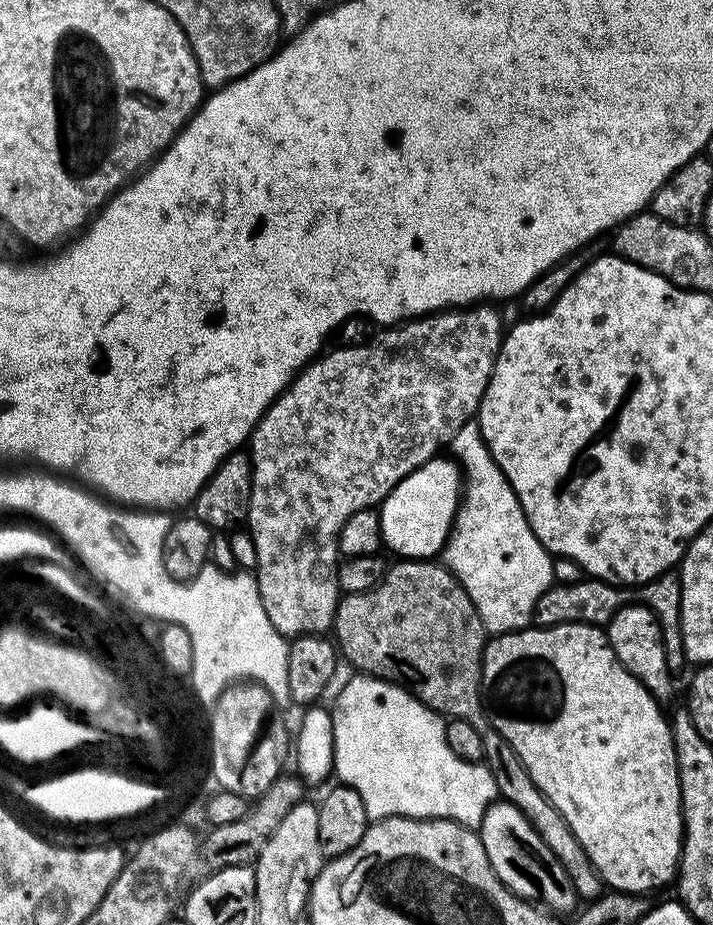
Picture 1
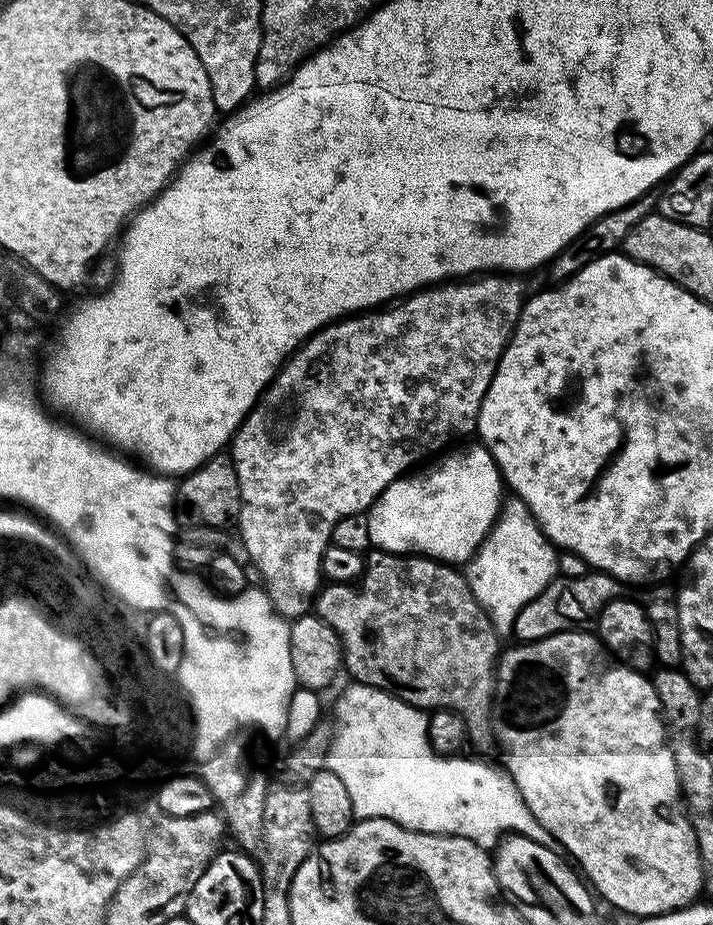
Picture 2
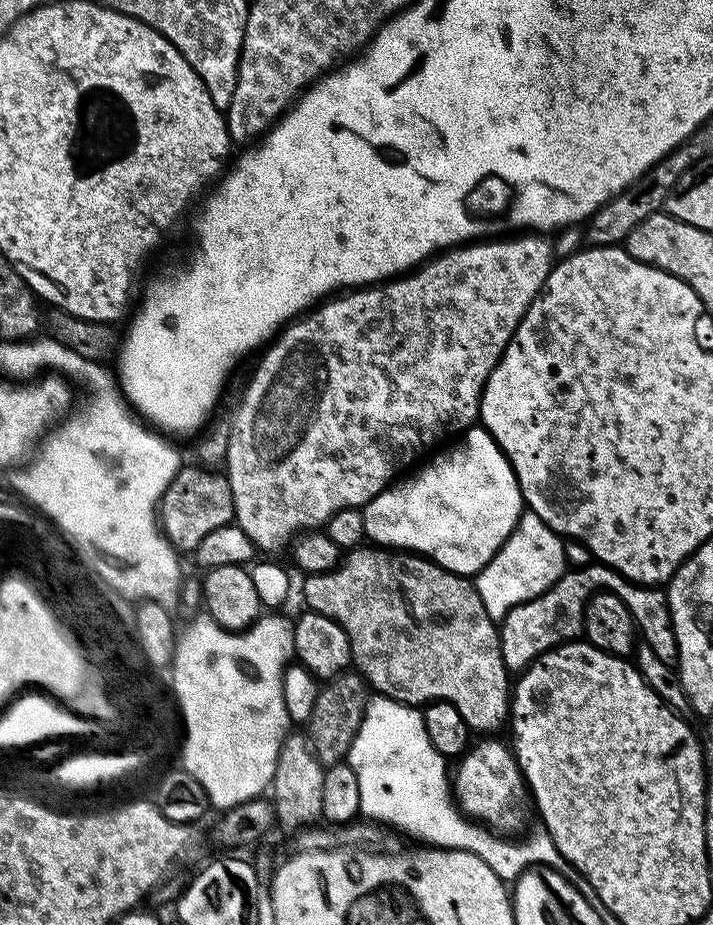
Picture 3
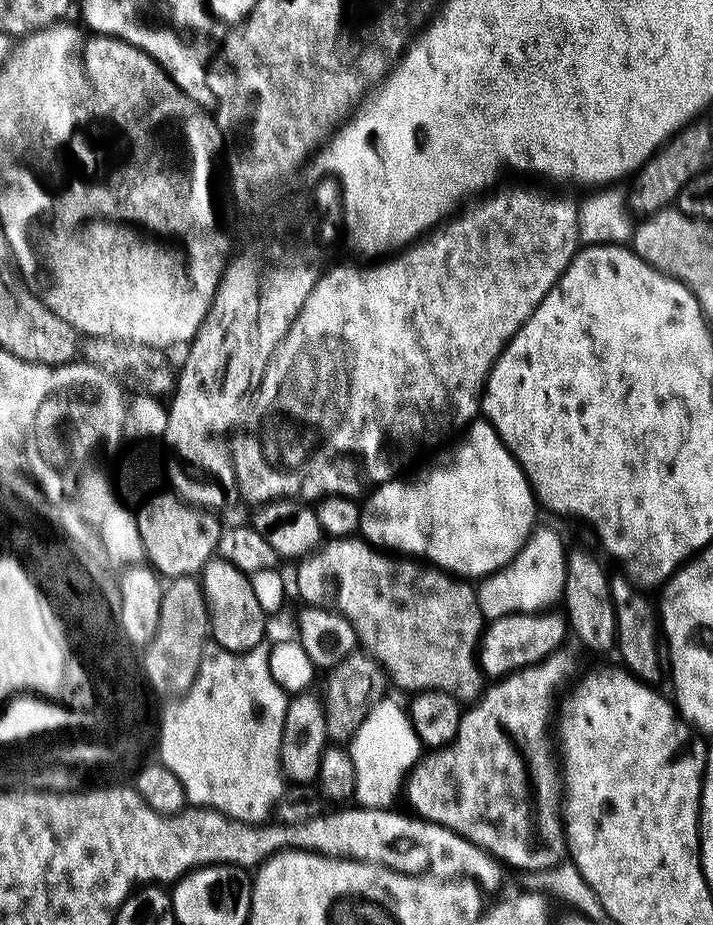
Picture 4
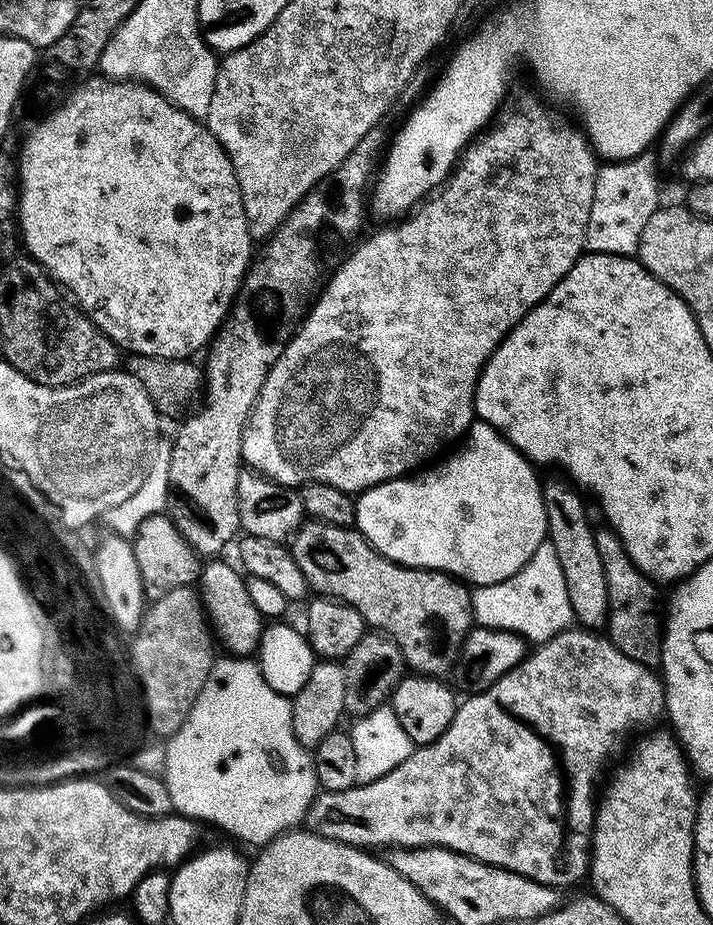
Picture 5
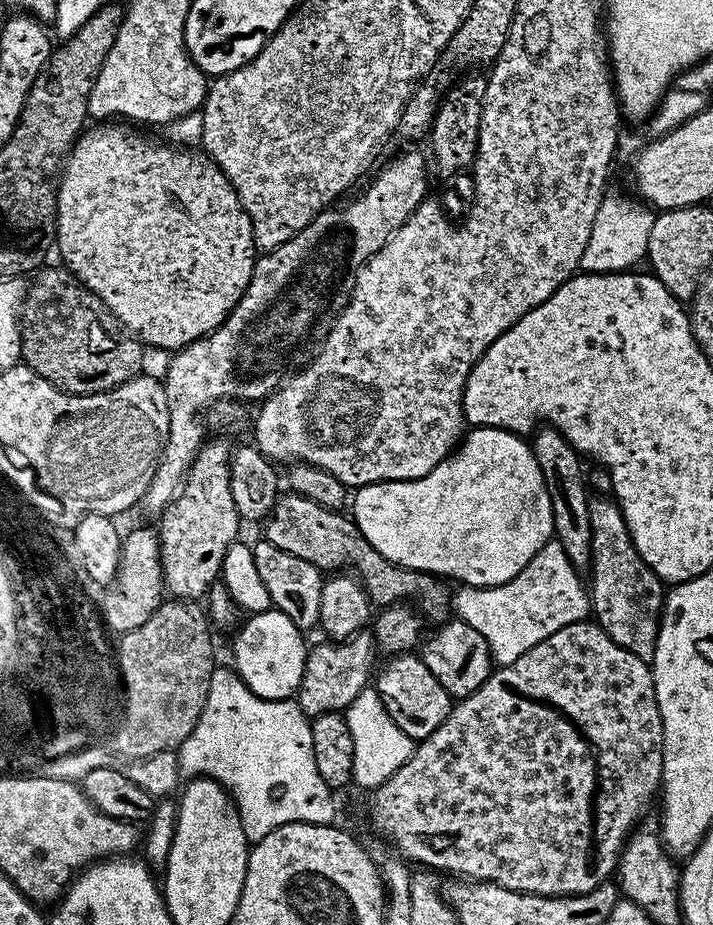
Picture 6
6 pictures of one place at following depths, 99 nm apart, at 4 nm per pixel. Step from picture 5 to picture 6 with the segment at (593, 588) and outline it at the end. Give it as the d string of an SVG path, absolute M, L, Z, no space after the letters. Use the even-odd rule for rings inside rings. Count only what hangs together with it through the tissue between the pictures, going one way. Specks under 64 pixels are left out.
M540 426L531 433L530 447L534 454L534 462L544 475L546 490L550 494L554 526L552 531L555 539L560 541L562 550L566 550L566 558L578 570L584 570L591 565L592 551L590 550L590 514L588 501L590 492L584 489L584 472L580 469L582 457L574 450L574 446L557 428Z

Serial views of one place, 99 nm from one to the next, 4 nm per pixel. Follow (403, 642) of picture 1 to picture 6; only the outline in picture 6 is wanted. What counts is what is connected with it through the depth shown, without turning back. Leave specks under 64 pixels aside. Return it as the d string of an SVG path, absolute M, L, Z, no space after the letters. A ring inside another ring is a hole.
M289 491L277 499L275 508L263 521L262 536L278 550L286 550L286 554L294 554L294 558L306 558L306 562L310 562L318 569L354 570L373 605L415 602L425 617L428 615L430 619L436 620L435 622L449 619L449 585L443 579L426 572L401 568L399 564L392 564L386 558L382 558L382 554L378 554L378 550L374 550L374 546L366 542L355 523L347 515L340 515L344 514L318 506L318 502L310 502L310 498L302 498L297 492Z

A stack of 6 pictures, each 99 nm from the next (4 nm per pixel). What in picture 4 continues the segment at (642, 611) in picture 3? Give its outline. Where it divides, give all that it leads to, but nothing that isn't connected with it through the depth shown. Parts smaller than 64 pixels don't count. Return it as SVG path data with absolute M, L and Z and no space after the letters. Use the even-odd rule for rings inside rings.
M556 610L543 612L515 612L509 616L500 616L485 627L478 649L478 663L481 672L488 678L503 678L521 668L538 664L561 647L564 635L570 629L565 617Z

